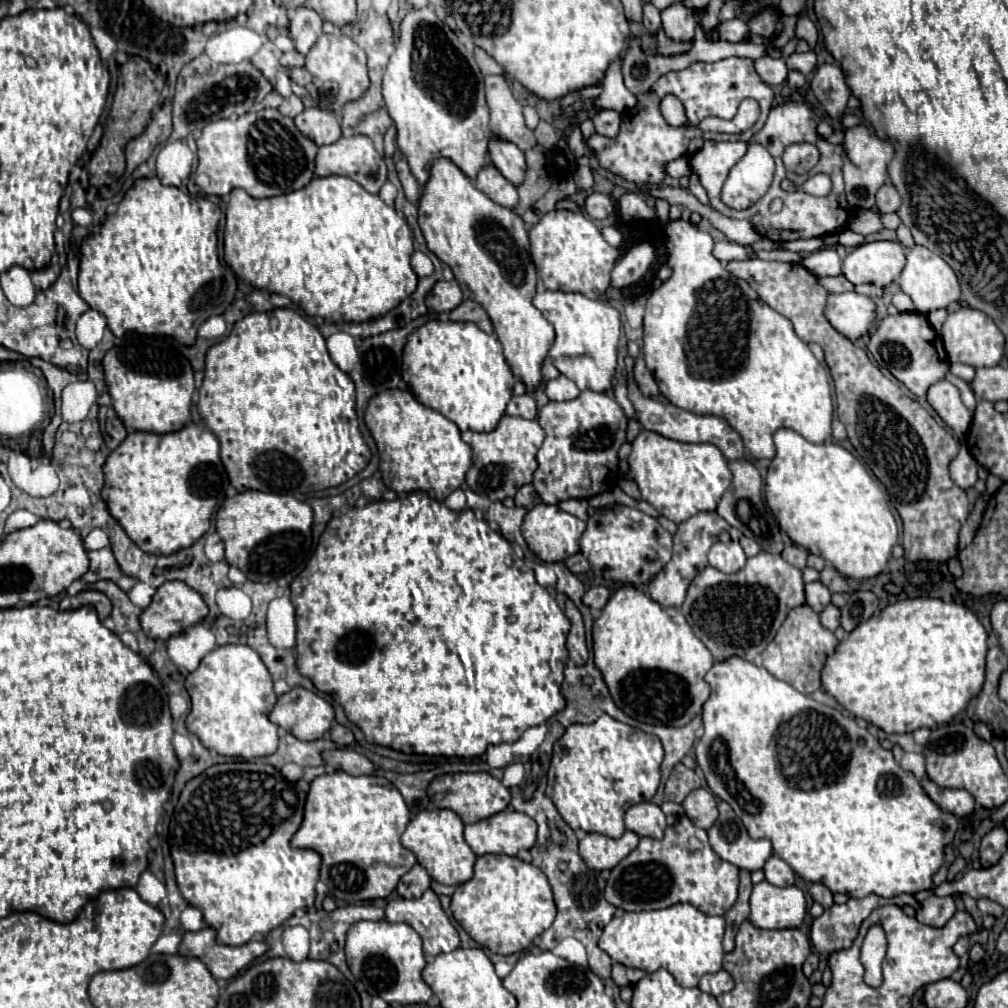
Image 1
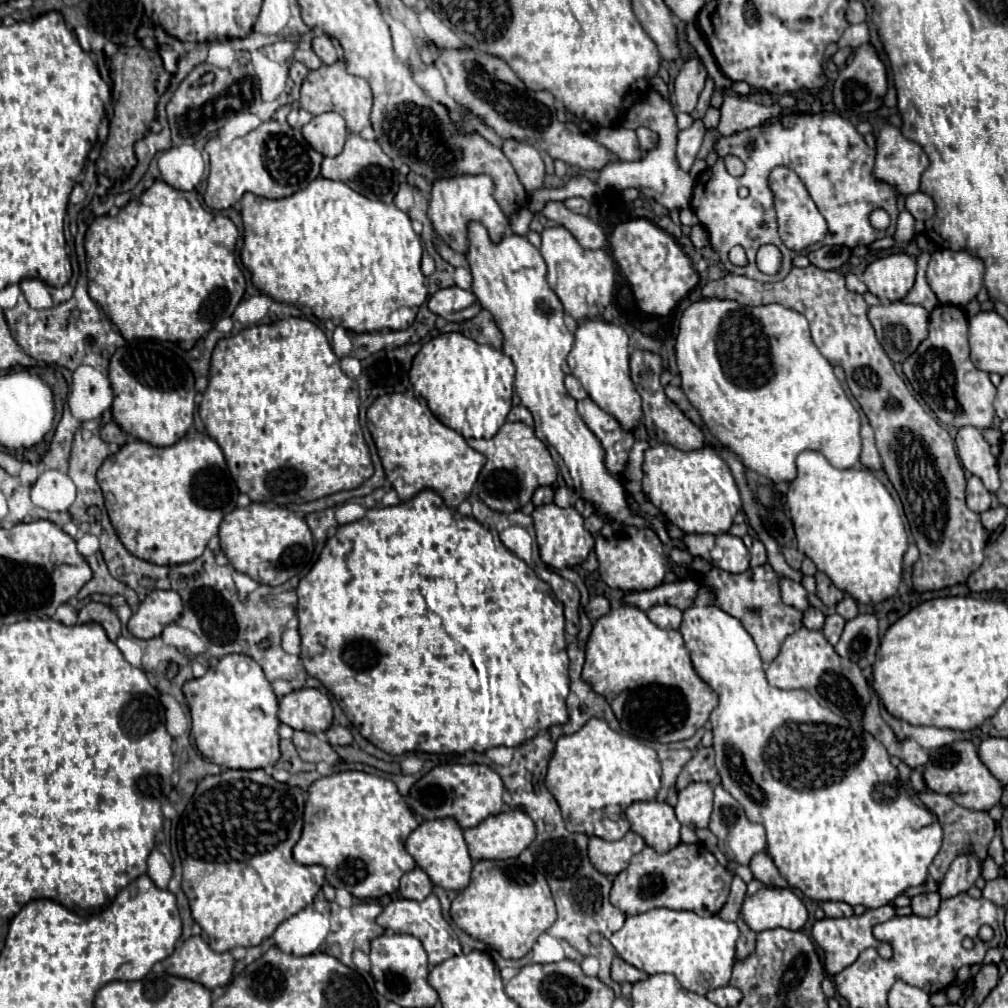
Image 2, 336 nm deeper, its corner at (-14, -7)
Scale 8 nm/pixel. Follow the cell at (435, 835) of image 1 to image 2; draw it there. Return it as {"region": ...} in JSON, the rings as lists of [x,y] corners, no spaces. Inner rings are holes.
{"region":[[[446,817],[446,819],[424,821],[414,833],[410,833],[406,841],[406,851],[414,857],[416,865],[428,873],[434,885],[454,891],[462,891],[468,887],[474,863],[468,853],[468,845],[464,841],[464,833],[456,823],[456,819]]]}

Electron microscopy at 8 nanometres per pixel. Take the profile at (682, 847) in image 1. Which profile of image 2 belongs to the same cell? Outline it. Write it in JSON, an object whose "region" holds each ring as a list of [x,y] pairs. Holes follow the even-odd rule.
{"region":[[[678,843],[668,853],[658,853],[652,847],[644,847],[636,853],[630,865],[614,879],[610,901],[626,915],[640,915],[658,907],[694,911],[700,917],[716,915],[730,895],[732,873],[722,867],[716,857],[702,845]]]}

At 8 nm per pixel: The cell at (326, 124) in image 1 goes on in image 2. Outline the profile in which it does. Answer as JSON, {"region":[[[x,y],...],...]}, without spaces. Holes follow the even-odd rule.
{"region":[[[338,113],[316,115],[310,123],[302,127],[302,133],[312,149],[322,153],[324,157],[336,157],[348,137],[346,123]]]}

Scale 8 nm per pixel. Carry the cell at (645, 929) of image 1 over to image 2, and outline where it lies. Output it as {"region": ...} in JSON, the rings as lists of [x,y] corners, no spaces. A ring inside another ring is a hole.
{"region":[[[652,909],[648,913],[626,917],[620,931],[610,937],[616,953],[630,965],[648,975],[670,973],[692,993],[706,995],[710,989],[724,987],[730,981],[736,955],[738,927],[718,915],[700,917],[692,911]]]}

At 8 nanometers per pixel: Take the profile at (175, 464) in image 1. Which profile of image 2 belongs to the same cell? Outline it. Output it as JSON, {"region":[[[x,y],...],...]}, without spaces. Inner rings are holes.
{"region":[[[196,429],[170,447],[130,441],[102,463],[96,477],[124,547],[156,565],[180,565],[198,559],[208,541],[218,535],[220,517],[236,507],[220,445]]]}

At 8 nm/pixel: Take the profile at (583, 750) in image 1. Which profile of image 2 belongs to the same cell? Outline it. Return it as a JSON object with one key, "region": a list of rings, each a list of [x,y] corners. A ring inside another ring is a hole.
{"region":[[[590,719],[574,735],[556,741],[546,787],[556,797],[568,831],[618,841],[626,829],[626,809],[636,801],[652,801],[660,789],[658,753],[634,737],[608,727],[604,719]]]}

